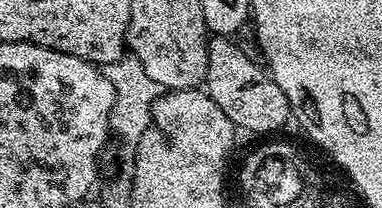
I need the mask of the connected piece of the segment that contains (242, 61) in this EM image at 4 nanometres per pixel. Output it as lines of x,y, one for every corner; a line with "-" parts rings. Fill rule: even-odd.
217,35
209,42
207,55
207,73
204,82
211,99
219,103
223,115
231,119
238,130
246,129
249,133
273,133
291,121
291,110
287,95
275,83
266,66
251,63
235,40
225,35

